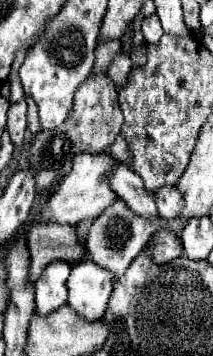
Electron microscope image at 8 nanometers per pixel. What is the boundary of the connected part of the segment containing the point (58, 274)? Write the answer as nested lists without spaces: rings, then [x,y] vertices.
[[[63,260],[51,262],[39,280],[35,282],[35,310],[45,316],[45,312],[53,312],[61,308],[67,300],[65,282],[71,274],[71,266]]]

